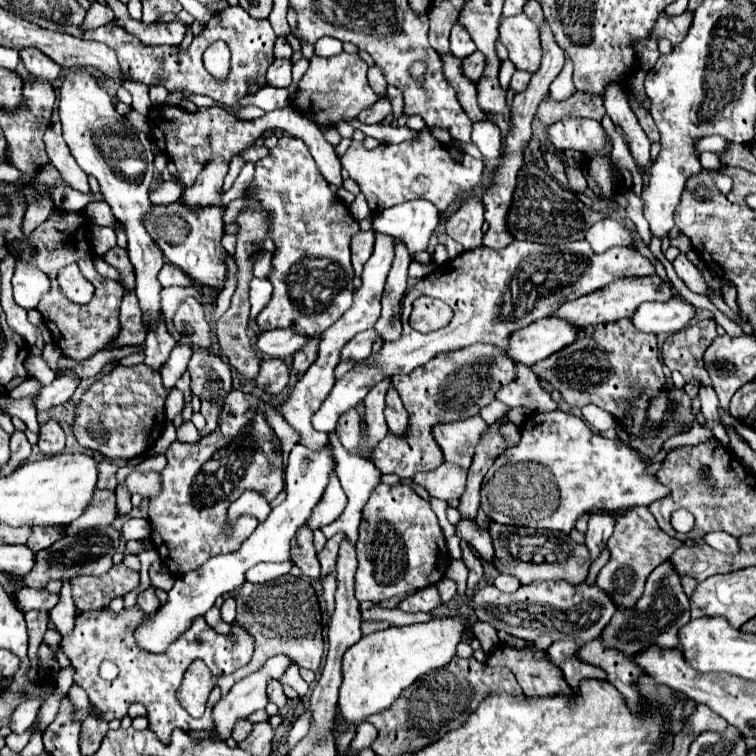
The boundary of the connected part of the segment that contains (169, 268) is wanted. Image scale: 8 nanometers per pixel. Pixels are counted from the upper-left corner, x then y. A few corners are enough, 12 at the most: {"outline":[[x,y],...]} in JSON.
{"outline":[[165,263],[158,274],[163,288],[190,287],[190,277]]}

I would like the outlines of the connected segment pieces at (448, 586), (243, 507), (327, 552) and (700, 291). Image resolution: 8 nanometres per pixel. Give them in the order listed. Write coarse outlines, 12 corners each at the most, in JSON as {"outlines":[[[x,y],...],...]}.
{"outlines":[[[453,579],[437,583],[443,603],[451,601],[457,593]],[[243,491],[229,507],[229,519],[255,515],[265,521],[271,507],[261,495]],[[343,533],[327,541],[317,553],[321,575],[335,573],[335,559]],[[685,253],[673,261],[677,275],[697,295],[709,297],[713,289],[687,259]]]}

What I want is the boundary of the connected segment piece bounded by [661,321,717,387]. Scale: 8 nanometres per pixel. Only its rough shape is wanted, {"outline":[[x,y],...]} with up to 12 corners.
{"outline":[[699,321],[669,335],[663,363],[685,379],[711,385],[703,353],[715,321]]}

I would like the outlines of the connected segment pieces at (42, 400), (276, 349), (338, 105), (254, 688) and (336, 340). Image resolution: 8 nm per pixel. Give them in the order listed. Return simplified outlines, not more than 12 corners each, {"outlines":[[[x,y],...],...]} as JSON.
{"outlines":[[[57,375],[37,397],[37,409],[71,399],[81,379]],[[291,329],[263,331],[257,349],[269,357],[289,357],[309,337]],[[357,53],[309,59],[291,107],[319,127],[385,95]],[[267,659],[243,677],[213,709],[213,733],[231,737],[239,719],[268,704],[267,683],[293,661]],[[377,237],[353,307],[321,335],[319,357],[281,413],[309,449],[327,449],[311,415],[335,385],[341,349],[381,313],[393,237]]]}

